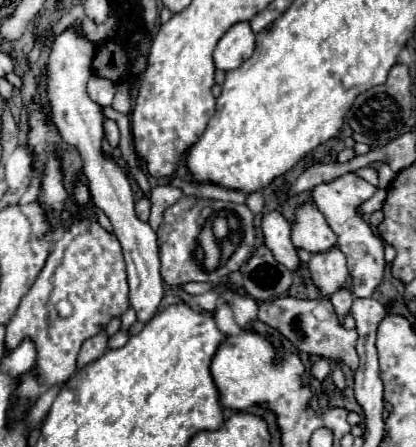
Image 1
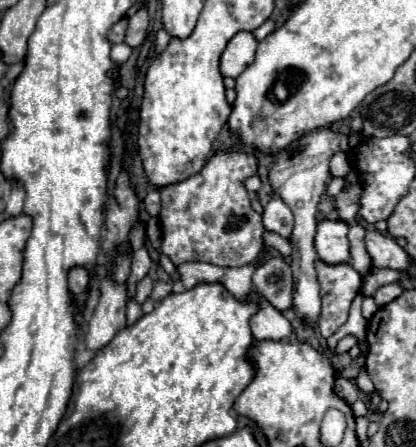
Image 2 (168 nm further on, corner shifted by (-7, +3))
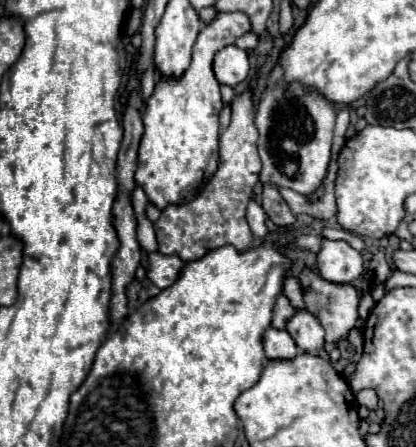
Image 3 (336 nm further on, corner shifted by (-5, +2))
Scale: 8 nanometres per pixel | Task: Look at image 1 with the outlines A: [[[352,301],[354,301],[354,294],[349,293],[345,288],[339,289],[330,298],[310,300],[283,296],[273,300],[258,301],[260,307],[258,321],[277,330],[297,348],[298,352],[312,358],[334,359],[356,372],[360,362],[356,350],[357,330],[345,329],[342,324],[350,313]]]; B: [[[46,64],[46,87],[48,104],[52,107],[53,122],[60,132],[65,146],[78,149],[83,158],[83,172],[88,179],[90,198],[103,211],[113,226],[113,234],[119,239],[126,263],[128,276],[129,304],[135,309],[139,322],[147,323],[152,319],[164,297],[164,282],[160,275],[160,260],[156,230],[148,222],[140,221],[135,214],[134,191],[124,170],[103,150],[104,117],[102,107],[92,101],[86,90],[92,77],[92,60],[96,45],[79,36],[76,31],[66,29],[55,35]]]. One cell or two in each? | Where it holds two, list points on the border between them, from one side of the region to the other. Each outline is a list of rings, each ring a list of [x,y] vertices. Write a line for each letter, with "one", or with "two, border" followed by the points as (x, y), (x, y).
A: two, border (330, 298), (334, 314), (341, 324)
B: one

